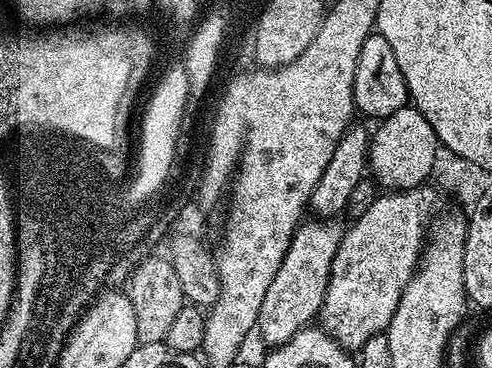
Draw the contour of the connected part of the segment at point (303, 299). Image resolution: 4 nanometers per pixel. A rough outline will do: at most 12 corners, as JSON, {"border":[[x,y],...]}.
{"border":[[338,220],[294,231],[256,330],[267,347],[322,313]]}

